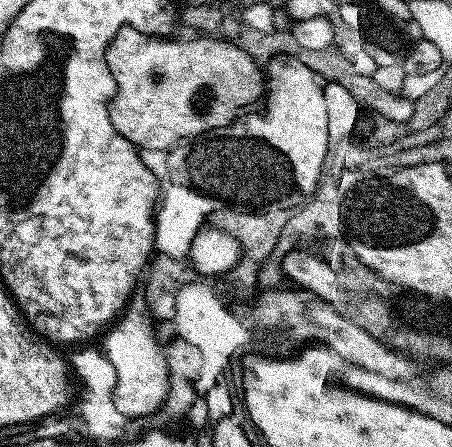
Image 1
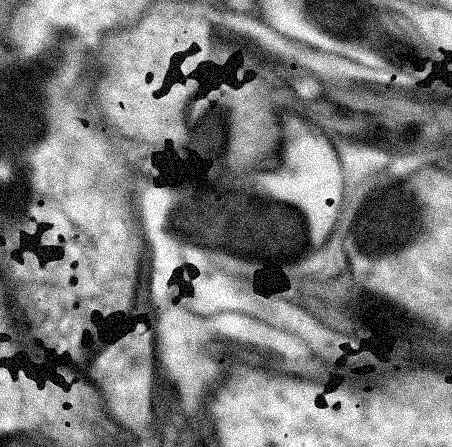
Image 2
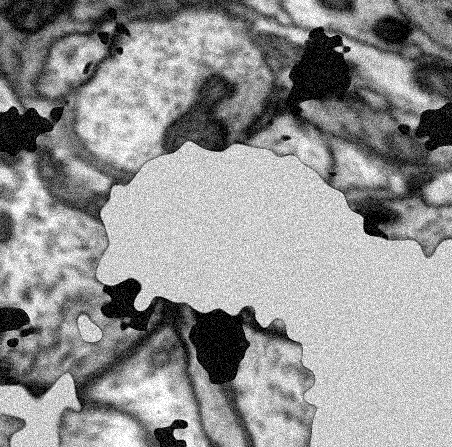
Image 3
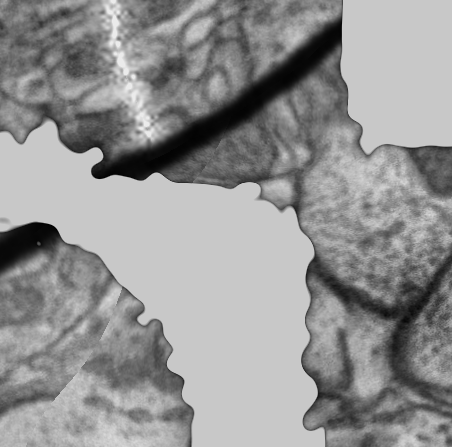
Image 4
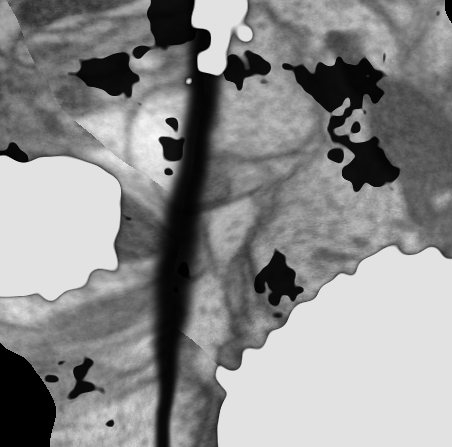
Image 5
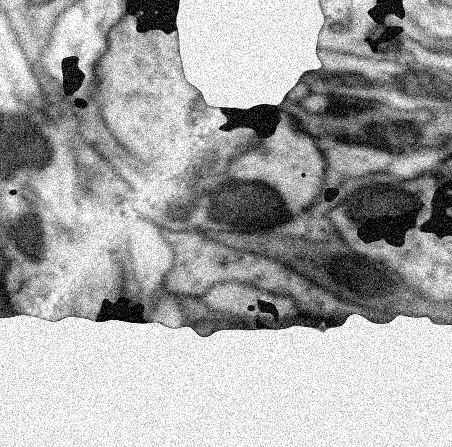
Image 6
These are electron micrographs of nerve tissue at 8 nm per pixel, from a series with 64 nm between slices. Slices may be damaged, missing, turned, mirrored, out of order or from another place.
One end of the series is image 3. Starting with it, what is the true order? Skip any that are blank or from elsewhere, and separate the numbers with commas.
3, 6, 2, 5, 1, 4

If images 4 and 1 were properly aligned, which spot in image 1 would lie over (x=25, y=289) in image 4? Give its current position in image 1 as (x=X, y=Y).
(x=417, y=299)

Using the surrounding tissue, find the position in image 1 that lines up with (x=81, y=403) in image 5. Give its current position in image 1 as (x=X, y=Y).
(x=432, y=407)

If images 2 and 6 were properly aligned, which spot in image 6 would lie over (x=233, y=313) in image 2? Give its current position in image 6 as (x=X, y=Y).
(x=222, y=284)

